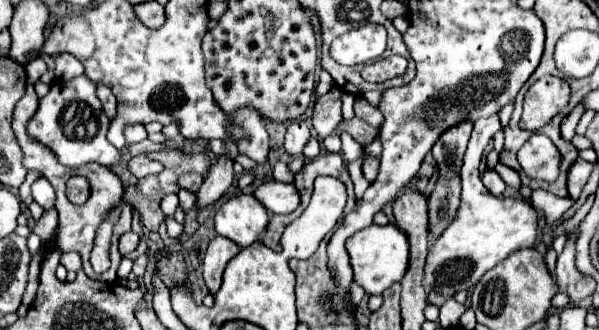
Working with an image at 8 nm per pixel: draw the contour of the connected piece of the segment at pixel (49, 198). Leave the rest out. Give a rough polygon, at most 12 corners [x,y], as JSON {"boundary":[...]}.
{"boundary":[[42,177],[31,186],[34,202],[44,210],[54,208],[56,194]]}

